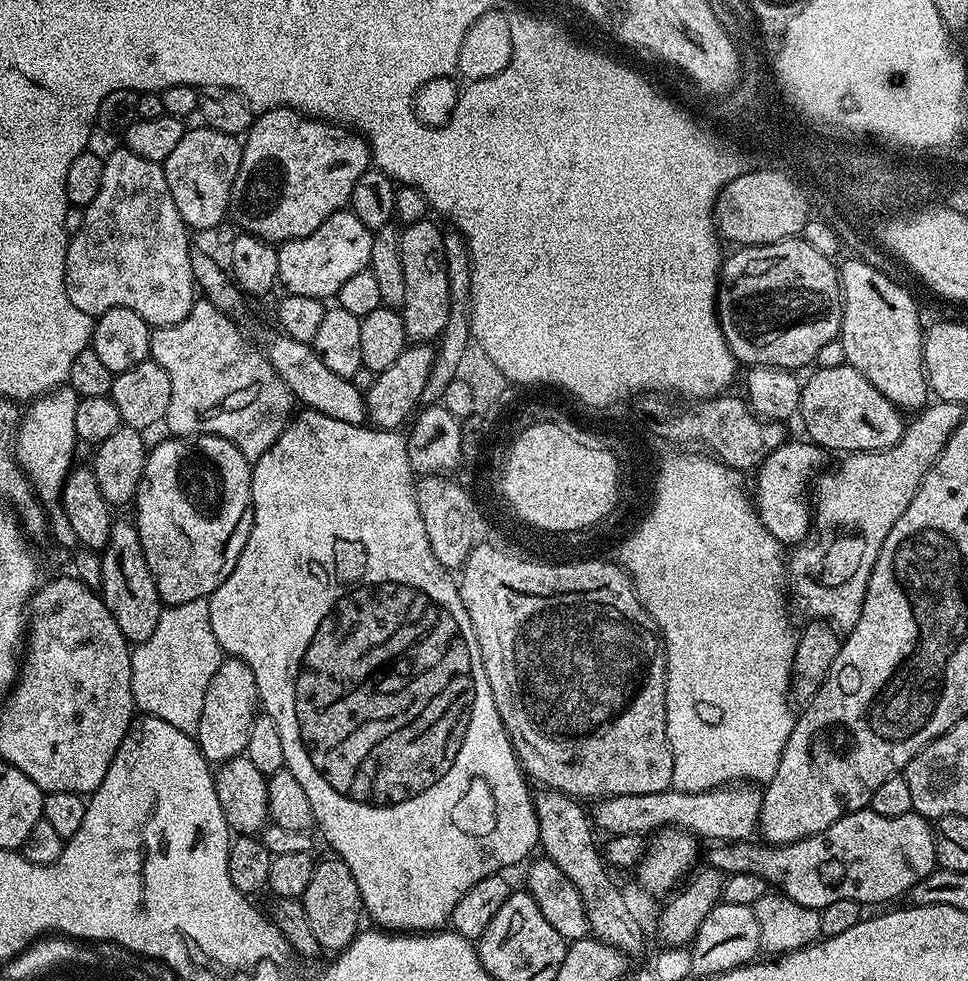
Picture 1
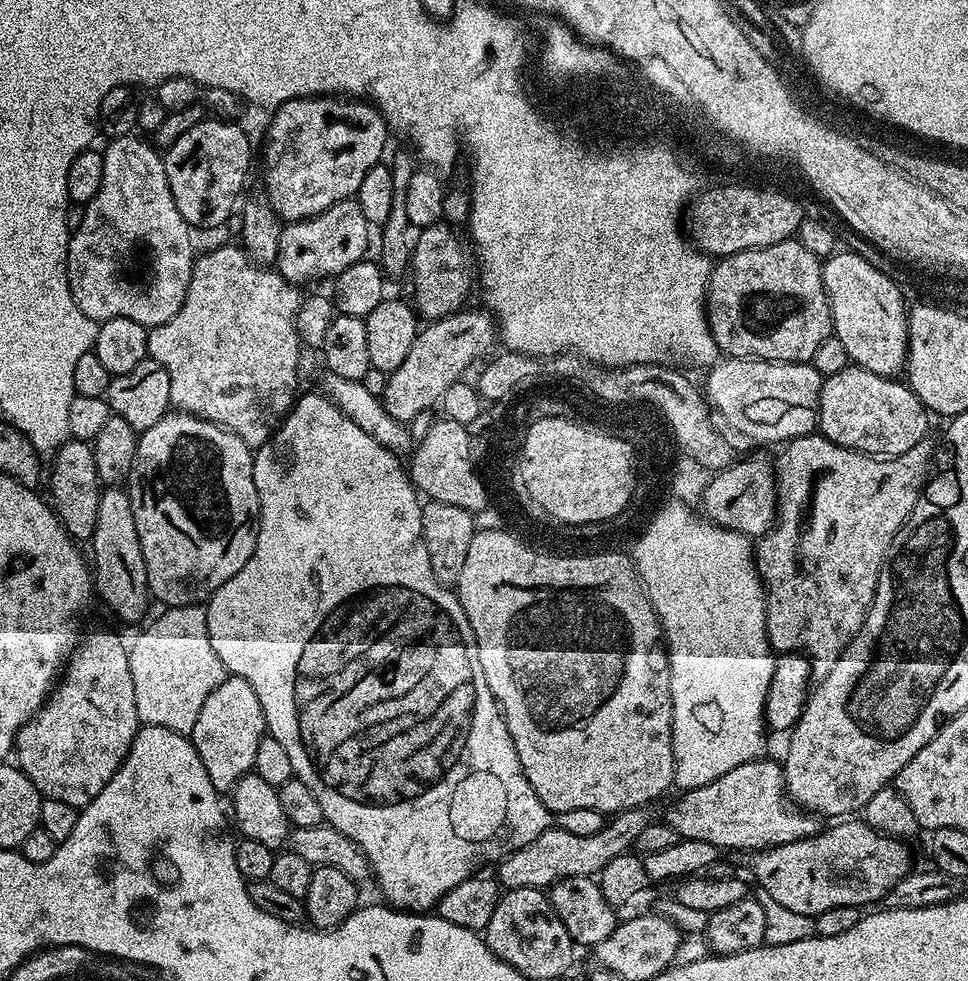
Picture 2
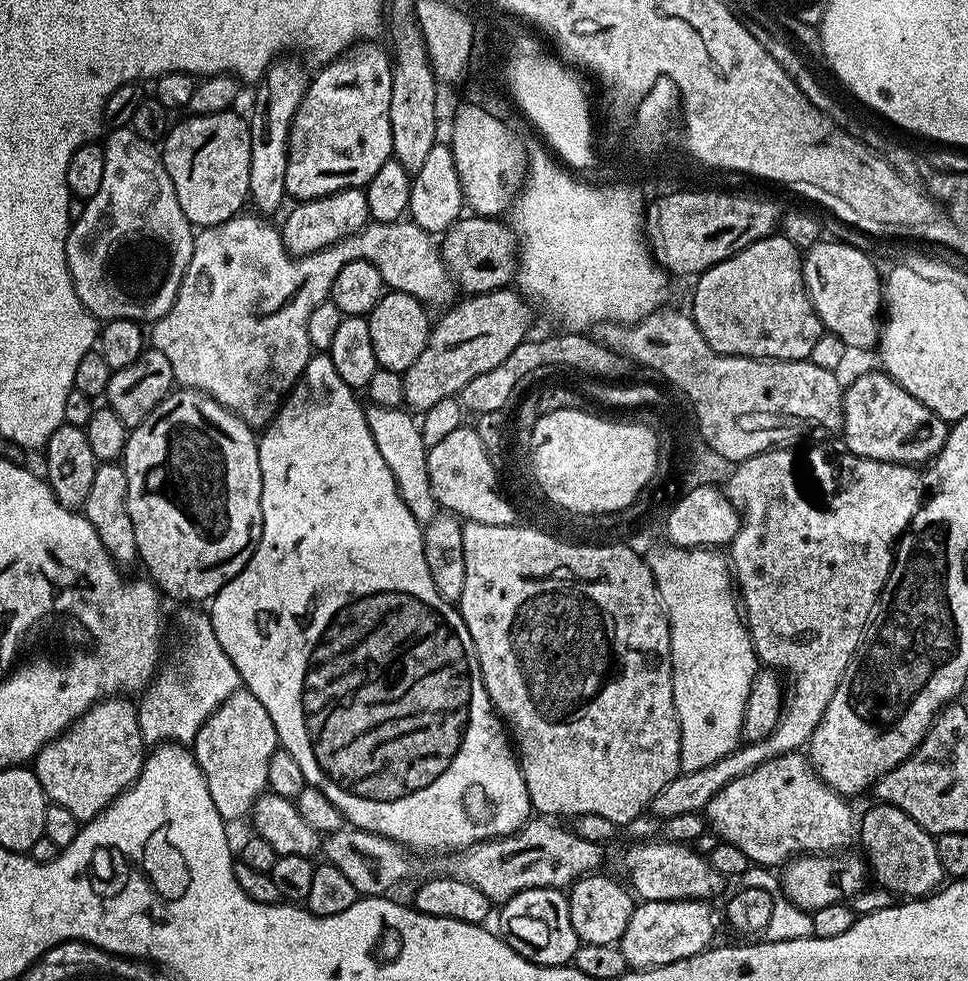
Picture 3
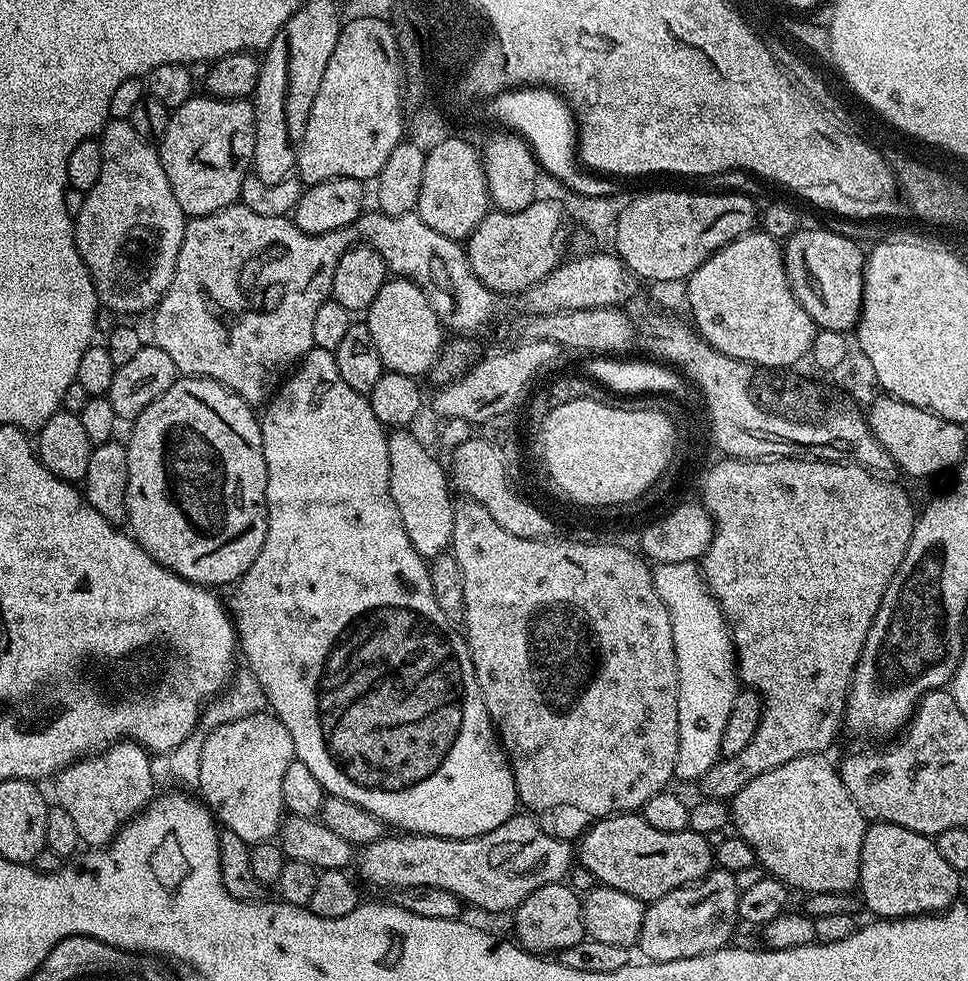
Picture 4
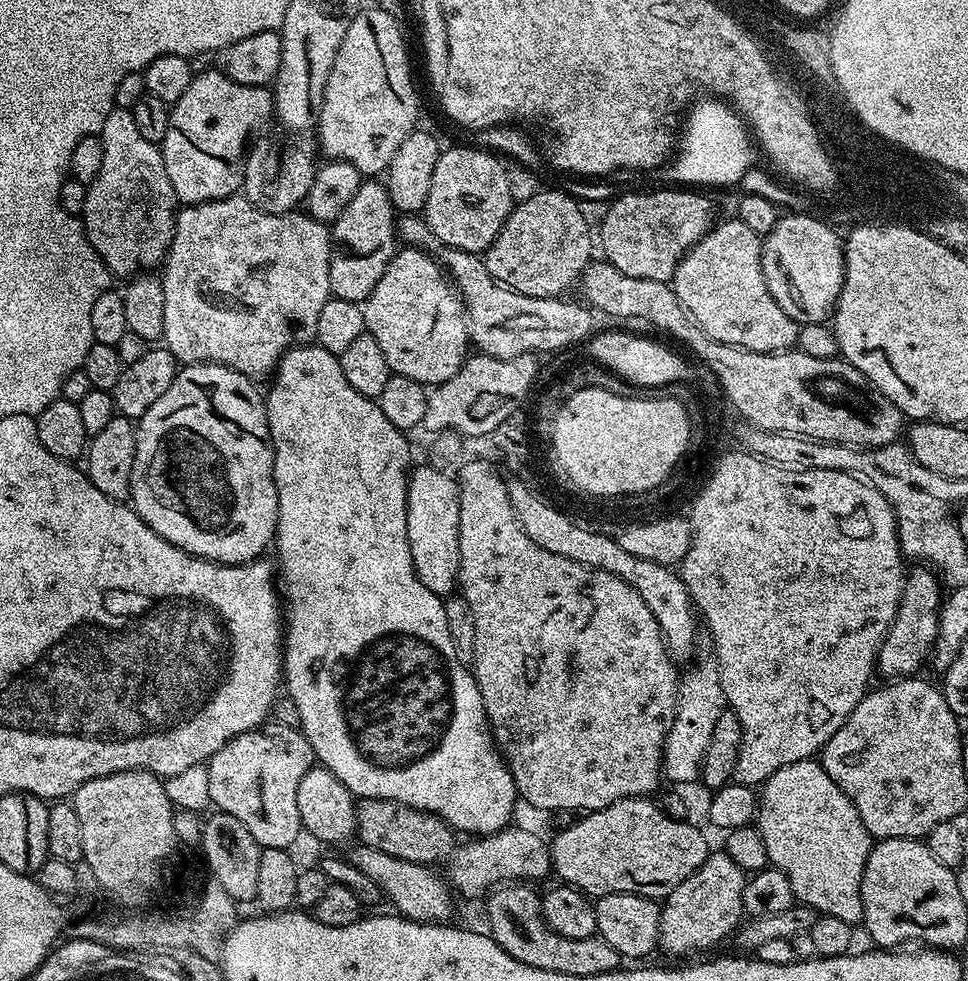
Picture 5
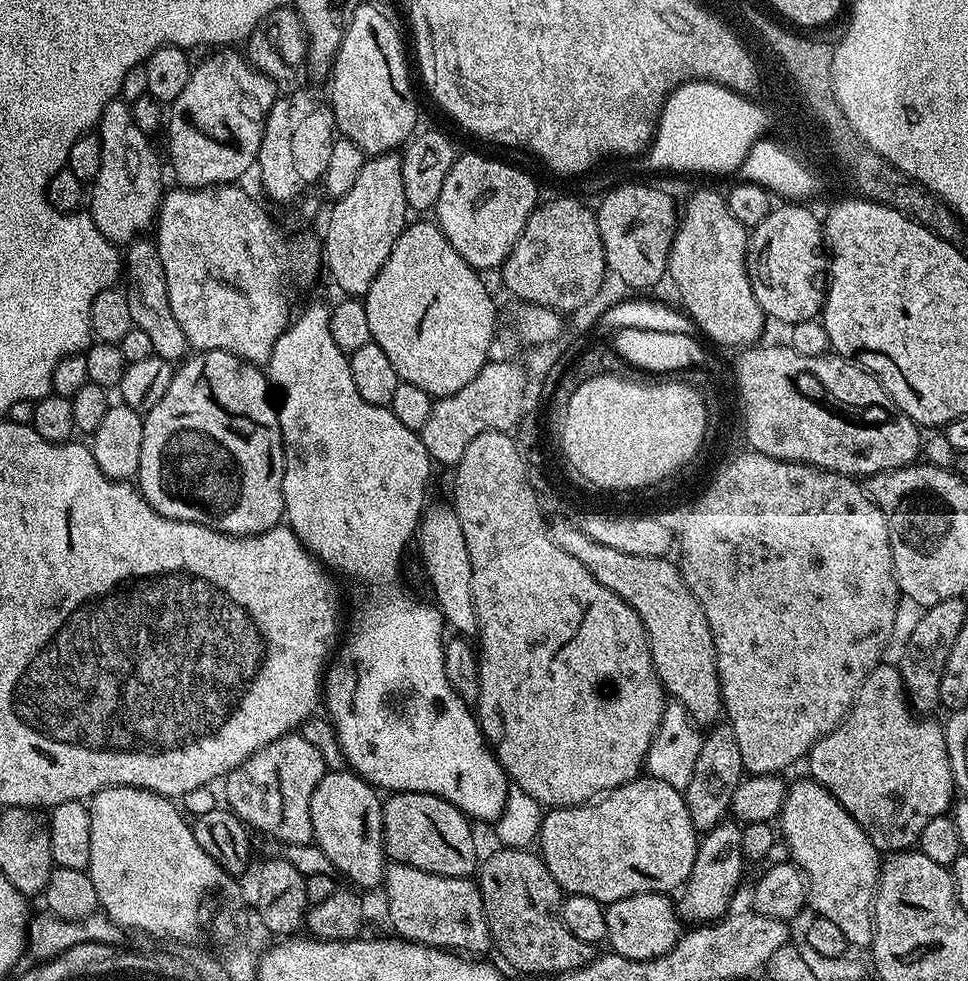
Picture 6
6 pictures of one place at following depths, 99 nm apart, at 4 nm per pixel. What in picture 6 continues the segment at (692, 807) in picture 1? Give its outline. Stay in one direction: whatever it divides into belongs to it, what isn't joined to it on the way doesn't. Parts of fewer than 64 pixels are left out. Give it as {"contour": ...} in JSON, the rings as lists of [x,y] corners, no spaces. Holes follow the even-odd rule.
{"contour":[[[805,778],[789,787],[778,817],[778,832],[783,847],[785,844],[792,855],[791,863],[804,873],[807,907],[839,926],[853,949],[867,949],[874,931],[872,904],[876,901],[882,856],[866,830],[818,781]]]}

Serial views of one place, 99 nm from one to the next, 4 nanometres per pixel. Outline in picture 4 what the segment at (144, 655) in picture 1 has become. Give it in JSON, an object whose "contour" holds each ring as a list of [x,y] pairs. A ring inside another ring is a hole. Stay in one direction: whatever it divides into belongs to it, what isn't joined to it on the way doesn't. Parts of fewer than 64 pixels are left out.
{"contour":[[[251,674],[243,675],[244,676],[240,677],[237,675],[231,687],[221,692],[219,696],[215,697],[215,699],[201,711],[198,721],[199,730],[190,733],[186,738],[186,742],[179,744],[172,752],[152,756],[152,776],[155,778],[157,785],[163,786],[168,790],[195,789],[200,782],[202,746],[204,745],[205,734],[213,732],[215,728],[222,726],[226,722],[242,718],[250,712],[261,711],[261,709],[265,707],[266,701],[264,699],[264,692],[260,688],[256,677]]]}

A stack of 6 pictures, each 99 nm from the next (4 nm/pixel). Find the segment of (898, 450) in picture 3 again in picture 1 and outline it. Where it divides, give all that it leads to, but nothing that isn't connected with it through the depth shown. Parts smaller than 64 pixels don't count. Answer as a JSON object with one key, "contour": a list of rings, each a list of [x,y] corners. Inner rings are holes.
{"contour":[[[851,364],[834,366],[834,370],[816,368],[813,376],[803,381],[800,389],[800,407],[798,409],[799,419],[804,419],[804,428],[807,439],[813,444],[819,444],[821,449],[839,454],[851,454],[853,452],[881,452],[883,448],[894,446],[900,441],[906,427],[906,420],[901,409],[897,408],[882,395],[877,388],[868,381]]]}

